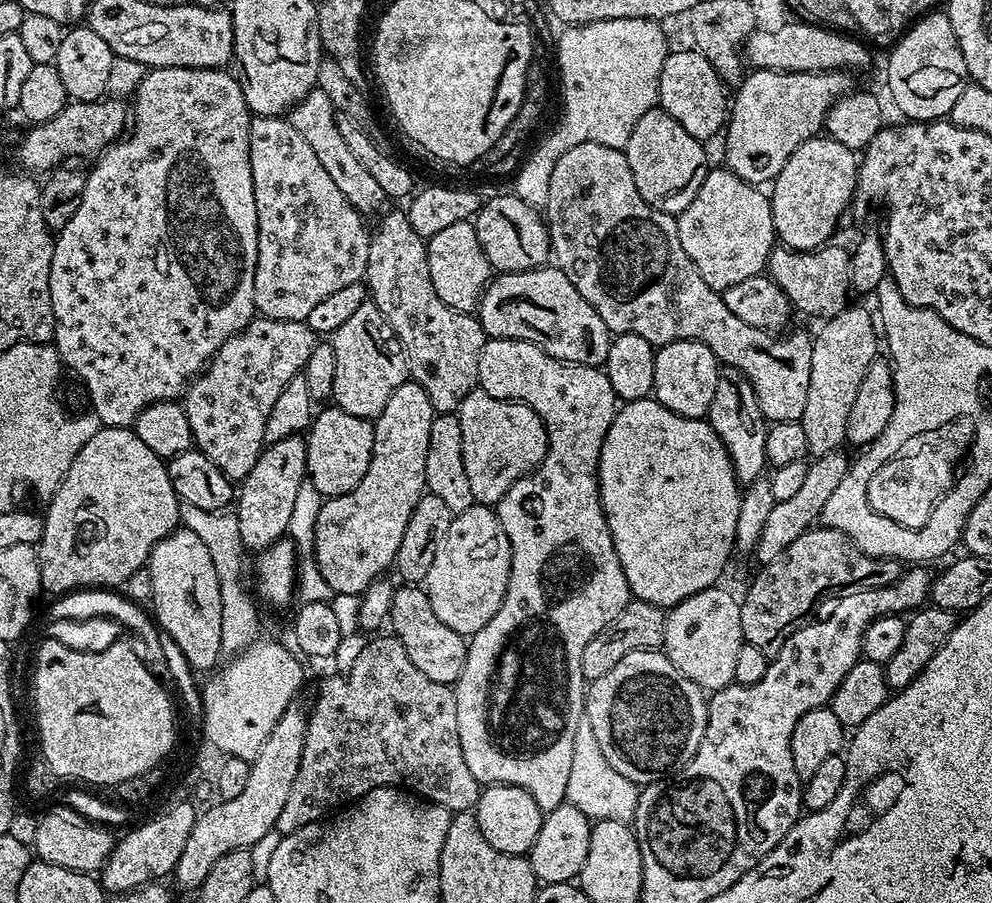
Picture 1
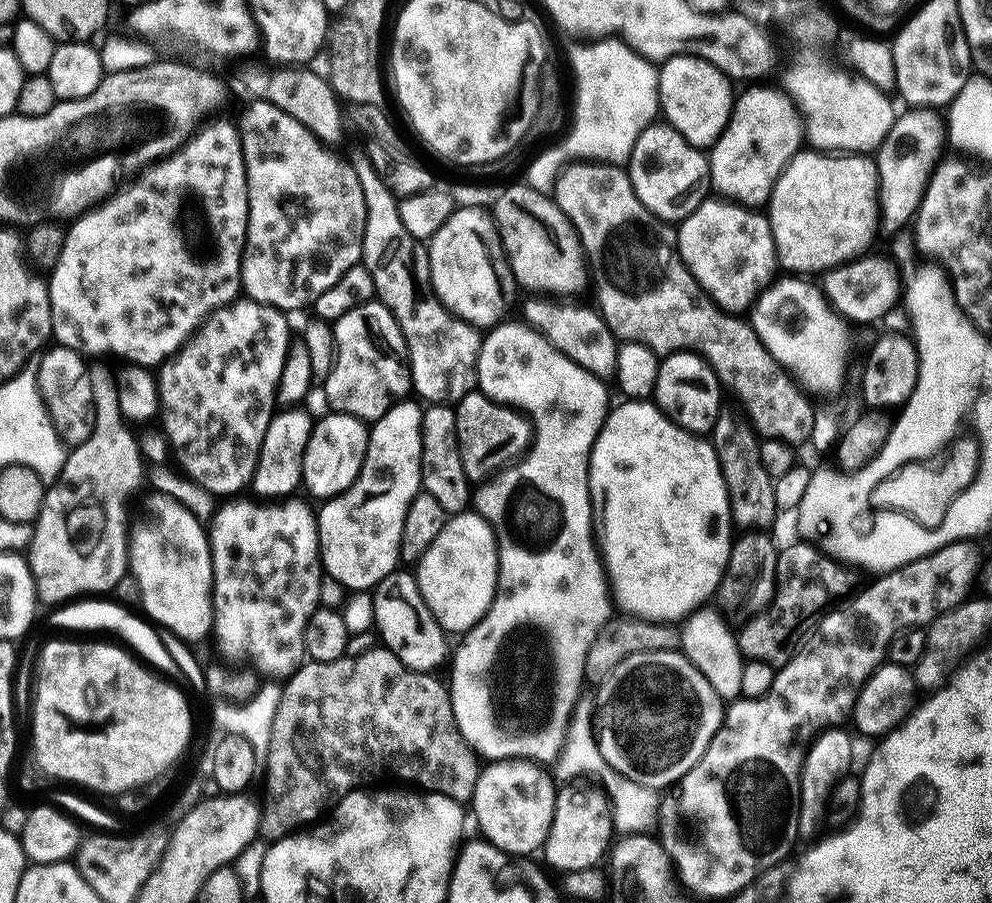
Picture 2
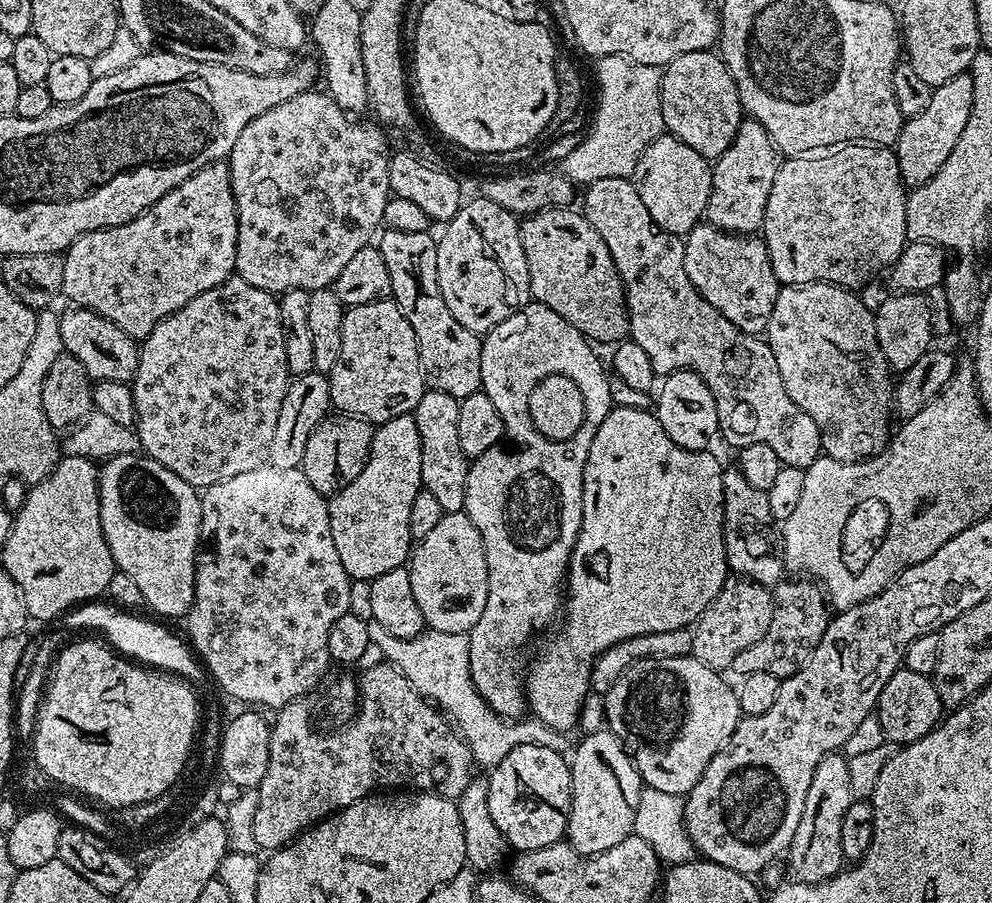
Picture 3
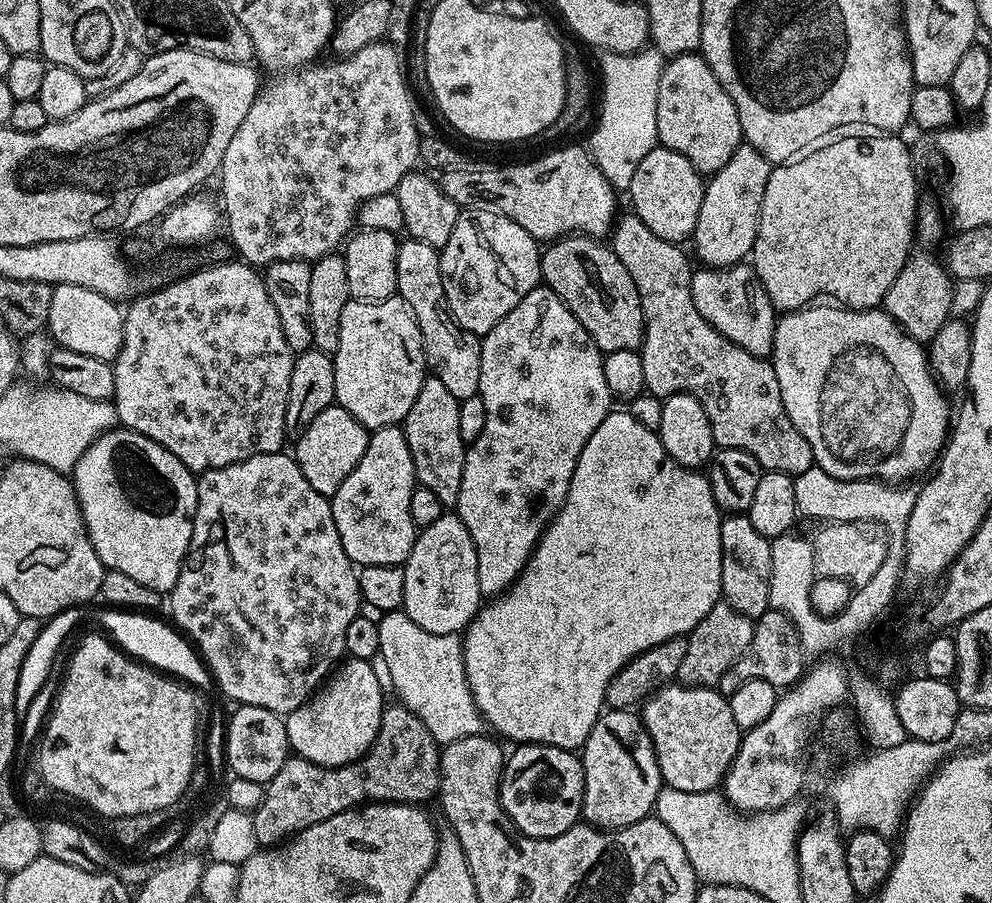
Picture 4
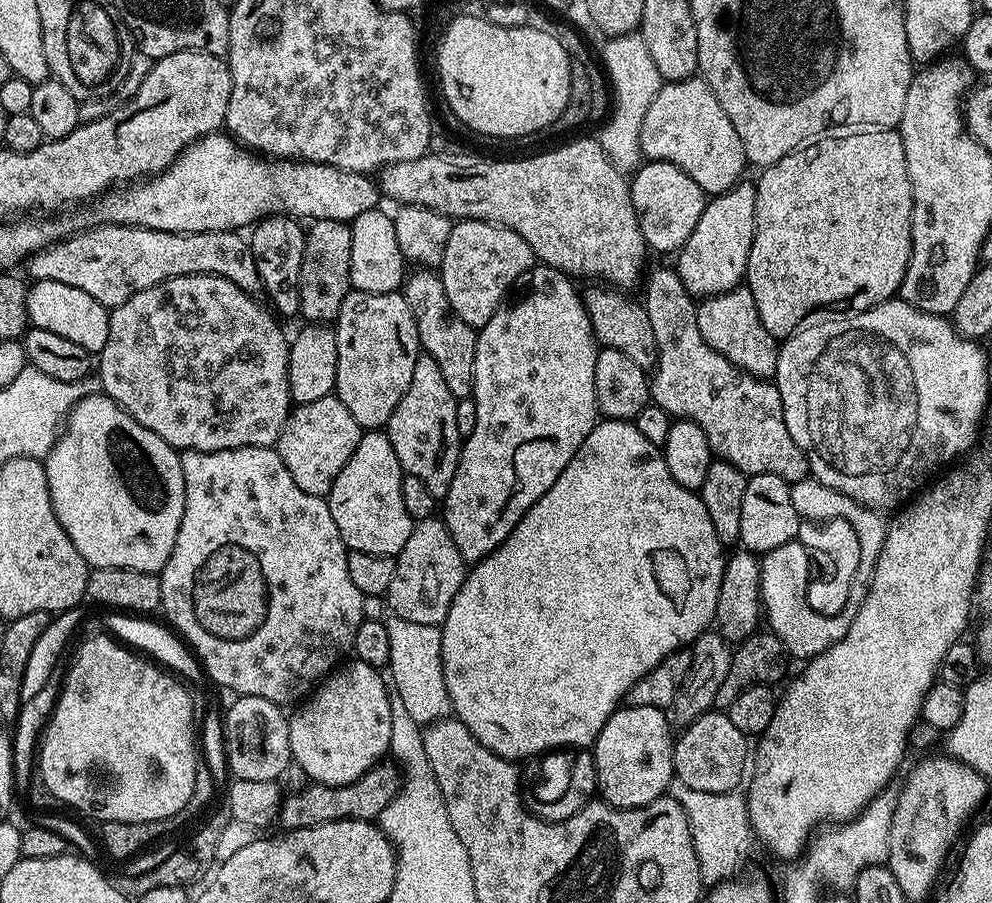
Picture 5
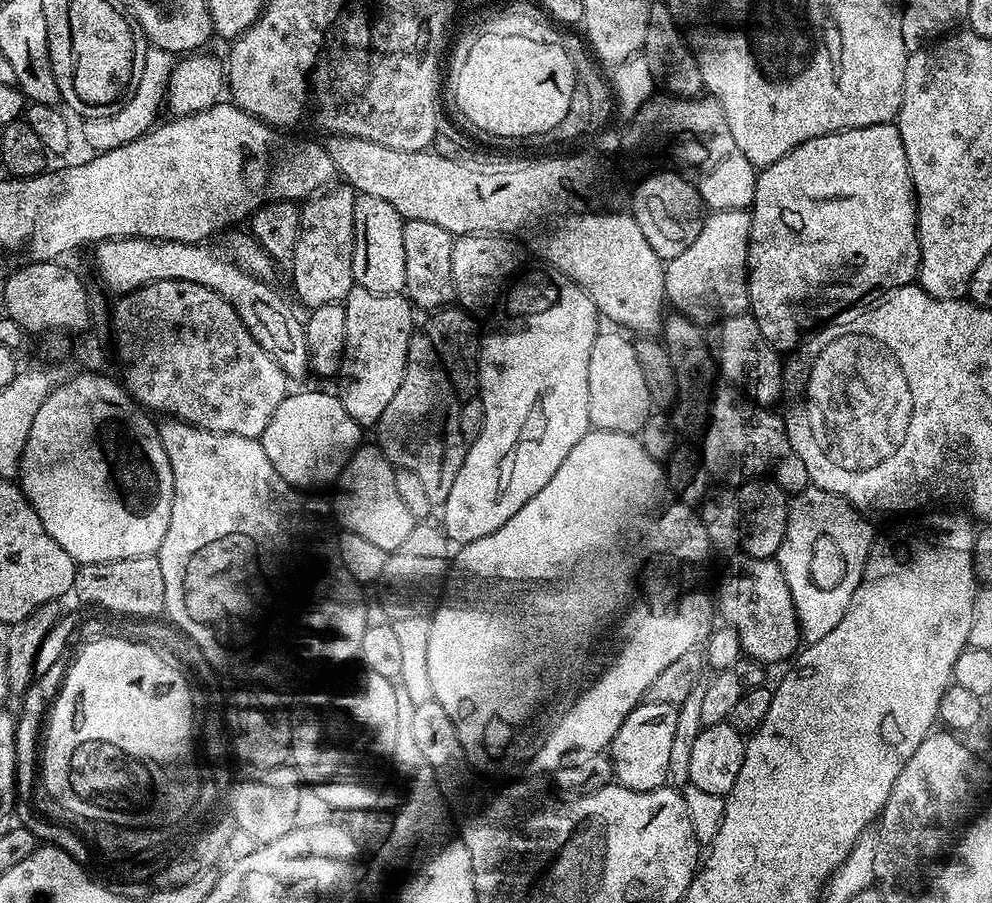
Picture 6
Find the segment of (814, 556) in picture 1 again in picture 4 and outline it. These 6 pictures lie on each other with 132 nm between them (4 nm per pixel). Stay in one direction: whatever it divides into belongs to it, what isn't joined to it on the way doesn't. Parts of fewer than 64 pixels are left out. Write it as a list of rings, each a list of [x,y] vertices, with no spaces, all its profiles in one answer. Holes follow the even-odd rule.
[[[769,610],[755,617],[754,638],[746,654],[742,654],[742,658],[738,658],[738,662],[734,662],[730,670],[726,670],[726,674],[722,674],[718,691],[723,696],[732,696],[734,690],[742,686],[742,682],[750,682],[754,678],[762,678],[762,682],[770,682],[777,690],[788,690],[799,681],[805,671],[806,657],[804,647],[798,638],[798,630],[786,614]]]

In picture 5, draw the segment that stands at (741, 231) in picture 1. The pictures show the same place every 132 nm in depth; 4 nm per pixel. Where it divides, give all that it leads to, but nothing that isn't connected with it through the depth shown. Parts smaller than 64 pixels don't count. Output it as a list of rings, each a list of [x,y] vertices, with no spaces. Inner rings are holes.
[[[737,286],[717,296],[701,299],[696,306],[696,321],[698,330],[702,330],[702,338],[706,338],[706,346],[722,354],[722,358],[734,362],[734,366],[746,374],[757,376],[759,380],[775,377],[780,344],[770,330],[762,326],[754,294],[750,294],[746,286]]]

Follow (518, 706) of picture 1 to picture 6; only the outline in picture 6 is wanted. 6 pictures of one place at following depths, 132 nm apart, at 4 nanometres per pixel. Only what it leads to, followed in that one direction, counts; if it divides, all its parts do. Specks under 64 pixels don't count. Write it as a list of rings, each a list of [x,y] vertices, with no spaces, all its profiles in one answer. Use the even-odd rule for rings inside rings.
[[[544,270],[548,272],[528,272],[524,280],[520,280],[516,285],[511,285],[512,293],[508,296],[508,301],[504,304],[504,313],[496,320],[496,325],[492,331],[487,332],[483,337],[480,346],[480,387],[478,389],[478,398],[482,402],[482,411],[486,418],[482,418],[482,434],[474,438],[467,445],[462,462],[462,470],[458,470],[458,478],[454,478],[454,486],[450,494],[446,497],[446,502],[442,506],[444,512],[444,524],[442,531],[453,545],[463,546],[474,542],[478,538],[486,538],[486,534],[494,534],[498,526],[506,526],[550,478],[554,478],[554,473],[558,471],[558,466],[562,466],[562,461],[570,455],[570,450],[582,442],[582,438],[590,431],[590,350],[594,347],[594,338],[598,331],[598,313],[594,302],[574,283],[573,280],[563,276],[555,270]]]

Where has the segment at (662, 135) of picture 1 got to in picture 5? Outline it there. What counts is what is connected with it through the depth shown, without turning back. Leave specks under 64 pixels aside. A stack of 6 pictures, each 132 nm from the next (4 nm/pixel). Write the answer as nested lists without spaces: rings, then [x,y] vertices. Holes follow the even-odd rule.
[[[648,160],[641,163],[630,180],[632,205],[644,235],[645,245],[656,252],[679,253],[684,243],[694,234],[698,218],[706,203],[706,193],[700,189],[698,182],[690,178],[678,166],[665,160]]]

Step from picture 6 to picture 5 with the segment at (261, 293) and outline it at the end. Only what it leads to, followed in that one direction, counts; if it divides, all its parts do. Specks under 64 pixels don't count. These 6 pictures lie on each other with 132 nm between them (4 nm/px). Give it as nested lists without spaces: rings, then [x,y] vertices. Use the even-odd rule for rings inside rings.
[[[101,223],[100,228],[92,228],[89,232],[69,234],[62,240],[57,240],[32,253],[26,261],[29,281],[53,280],[54,282],[66,282],[66,286],[78,286],[78,290],[86,290],[90,298],[94,298],[109,310],[117,308],[122,302],[126,302],[134,294],[146,290],[150,286],[160,284],[172,276],[221,276],[230,282],[234,282],[243,292],[253,294],[261,291],[258,278],[258,266],[254,266],[254,254],[251,243],[244,240],[239,231],[235,232],[163,232],[162,230],[150,230],[139,228],[129,224]]]

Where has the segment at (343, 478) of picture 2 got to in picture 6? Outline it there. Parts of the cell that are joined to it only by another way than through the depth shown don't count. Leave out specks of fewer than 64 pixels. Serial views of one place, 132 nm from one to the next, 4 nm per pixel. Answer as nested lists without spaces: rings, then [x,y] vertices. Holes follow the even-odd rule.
[[[289,391],[288,397],[280,403],[278,410],[270,418],[266,430],[258,438],[262,450],[266,450],[266,458],[270,458],[270,466],[282,474],[282,478],[294,489],[328,488],[339,481],[350,458],[362,443],[362,429],[350,414],[346,414],[346,406],[342,406],[339,395],[328,392],[296,392]]]

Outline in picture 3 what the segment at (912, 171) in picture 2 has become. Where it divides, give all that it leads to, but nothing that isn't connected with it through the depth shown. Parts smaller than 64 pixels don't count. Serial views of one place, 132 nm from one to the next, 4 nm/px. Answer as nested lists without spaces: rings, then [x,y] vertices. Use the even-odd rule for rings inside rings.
[[[971,71],[950,78],[950,82],[942,82],[932,89],[930,102],[918,114],[905,119],[900,127],[900,135],[894,141],[894,151],[898,158],[900,173],[909,189],[920,187],[950,158],[954,146],[958,146],[958,138],[962,138],[962,130],[966,130],[966,122],[970,122],[970,110],[976,101],[974,78]]]

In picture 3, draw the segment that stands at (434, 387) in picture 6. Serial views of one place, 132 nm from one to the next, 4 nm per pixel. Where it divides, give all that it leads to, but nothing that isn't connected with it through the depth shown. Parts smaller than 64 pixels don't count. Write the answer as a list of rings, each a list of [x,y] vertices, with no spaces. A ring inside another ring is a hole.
[[[428,390],[418,402],[414,413],[420,438],[420,457],[422,458],[420,482],[423,491],[434,494],[434,498],[438,498],[438,503],[441,504],[445,513],[463,512],[466,498],[466,478],[470,460],[469,457],[462,454],[458,446],[459,405],[460,401],[450,398],[450,394]]]

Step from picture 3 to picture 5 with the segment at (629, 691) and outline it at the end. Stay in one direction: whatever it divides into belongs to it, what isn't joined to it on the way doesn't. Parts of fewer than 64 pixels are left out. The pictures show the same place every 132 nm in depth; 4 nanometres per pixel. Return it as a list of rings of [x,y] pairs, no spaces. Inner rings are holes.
[[[727,711],[702,714],[681,732],[684,733],[675,737],[672,749],[674,776],[679,783],[690,786],[690,790],[706,790],[710,794],[734,792],[741,787],[750,764],[750,740],[730,722]]]

